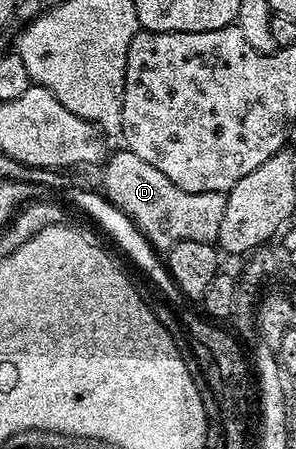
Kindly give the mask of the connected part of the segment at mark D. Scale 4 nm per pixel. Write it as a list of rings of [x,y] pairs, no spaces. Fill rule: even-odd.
[[[120,149],[115,156],[113,155],[106,160],[102,168],[102,190],[106,199],[131,219],[133,225],[154,248],[166,253],[181,241],[215,243],[218,240],[221,217],[225,215],[227,200],[224,192],[189,193],[173,185],[173,181],[169,181],[165,173],[153,169],[149,161],[141,161],[137,153]]]

